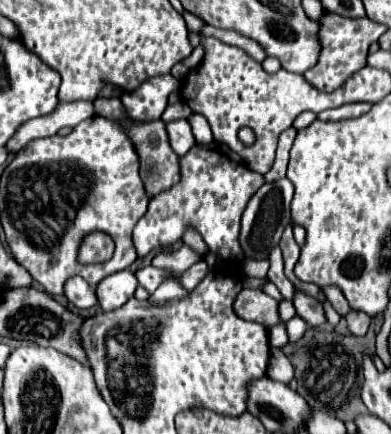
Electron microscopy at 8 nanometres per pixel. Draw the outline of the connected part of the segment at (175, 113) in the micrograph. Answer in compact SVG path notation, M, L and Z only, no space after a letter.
M176 101L174 105L168 105L166 107L166 111L162 113L162 121L166 121L166 123L170 123L170 121L176 121L176 119L186 119L188 115L190 115L192 111L188 109L188 105L184 103L184 101Z

